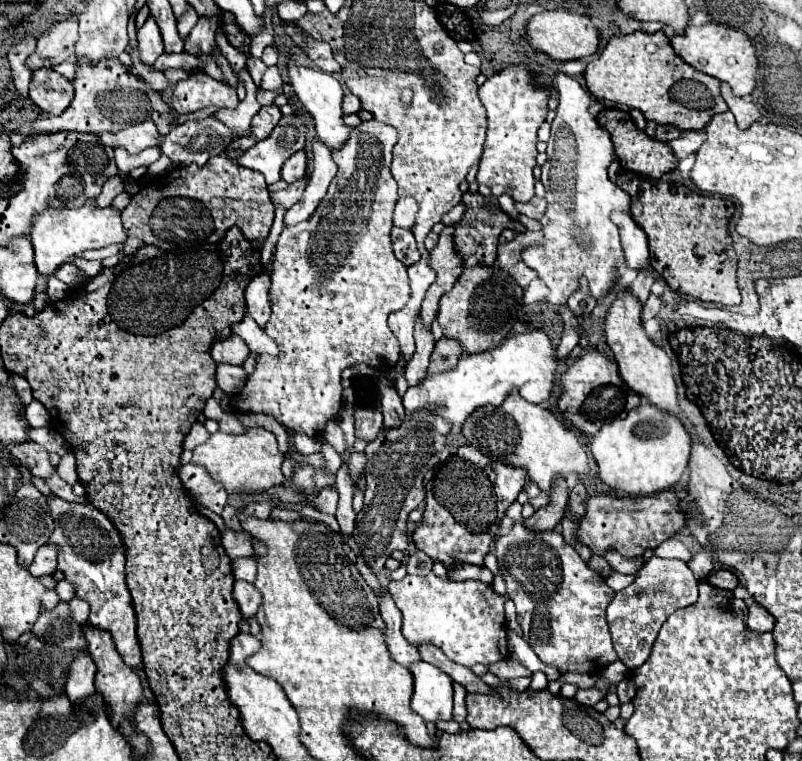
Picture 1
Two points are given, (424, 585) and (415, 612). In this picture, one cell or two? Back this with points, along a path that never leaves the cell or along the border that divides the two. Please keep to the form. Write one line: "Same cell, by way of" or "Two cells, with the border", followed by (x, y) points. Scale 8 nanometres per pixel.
Same cell, by way of (418, 598)

